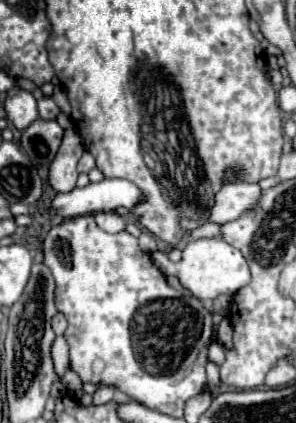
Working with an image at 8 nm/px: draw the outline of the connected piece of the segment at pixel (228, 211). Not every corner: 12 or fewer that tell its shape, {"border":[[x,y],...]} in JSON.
{"border":[[230,182],[216,194],[210,222],[226,224],[252,212],[258,184]]}

